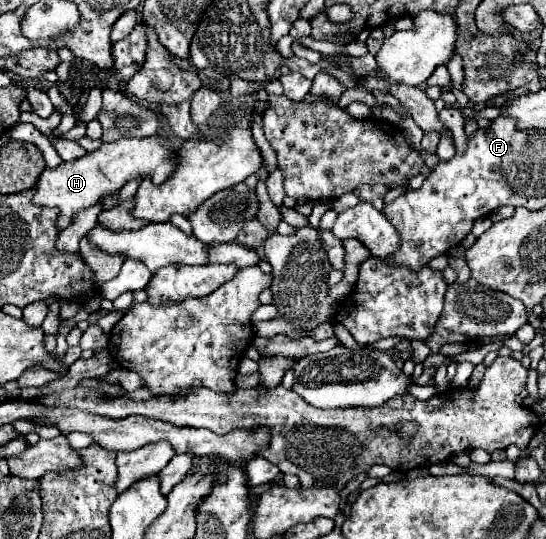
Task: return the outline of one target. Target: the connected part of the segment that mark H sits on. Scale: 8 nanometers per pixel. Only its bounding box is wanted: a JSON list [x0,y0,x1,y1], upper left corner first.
[33,136,175,230]

